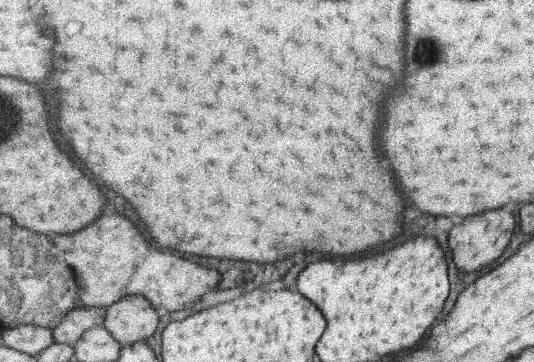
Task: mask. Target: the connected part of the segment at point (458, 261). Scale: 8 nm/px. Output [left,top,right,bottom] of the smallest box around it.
[447,209,513,273]

